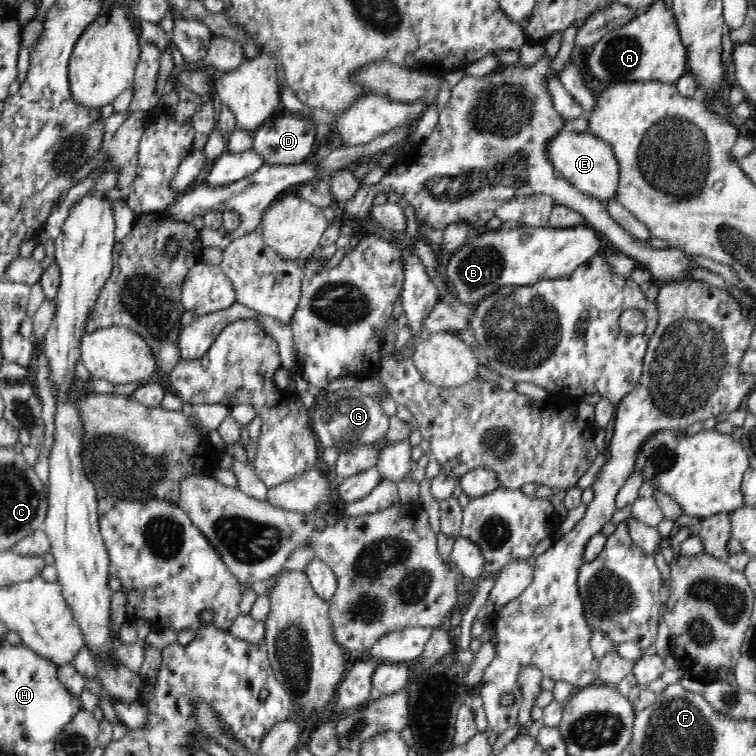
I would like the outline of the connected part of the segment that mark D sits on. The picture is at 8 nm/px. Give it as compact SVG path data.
M271 118L253 132L253 148L266 165L303 164L313 157L316 126L305 119Z

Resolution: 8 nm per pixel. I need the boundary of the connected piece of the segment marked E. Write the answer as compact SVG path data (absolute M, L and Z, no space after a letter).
M564 128L548 142L548 161L558 170L562 177L574 188L582 193L595 197L600 202L616 198L618 192L618 163L610 144L598 139L590 132L577 132Z

